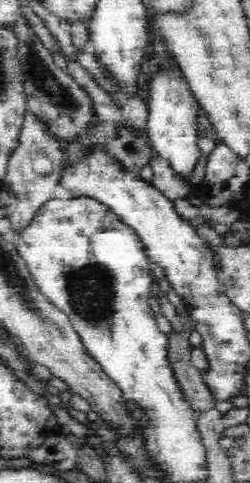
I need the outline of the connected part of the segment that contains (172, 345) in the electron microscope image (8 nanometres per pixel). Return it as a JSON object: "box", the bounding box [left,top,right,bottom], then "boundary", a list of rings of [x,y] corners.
{"box":[168,303,216,412],"boundary":[[[185,303],[181,306],[180,320],[183,330],[172,329],[168,333],[168,359],[173,367],[176,379],[188,398],[189,404],[198,412],[207,410],[216,403],[214,393],[204,381],[201,371],[193,364],[191,353],[194,347],[190,344],[191,332],[196,331],[197,323],[192,312],[196,303]]]}

